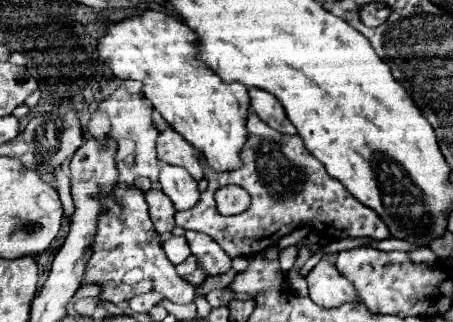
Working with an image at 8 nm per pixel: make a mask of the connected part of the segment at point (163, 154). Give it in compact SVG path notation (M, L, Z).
M170 126L158 134L156 150L158 150L158 158L162 162L182 166L190 172L190 176L194 180L202 180L204 170L202 170L202 166L198 164L198 160L194 156L194 148L190 146L190 142L184 140L182 134L172 130Z

